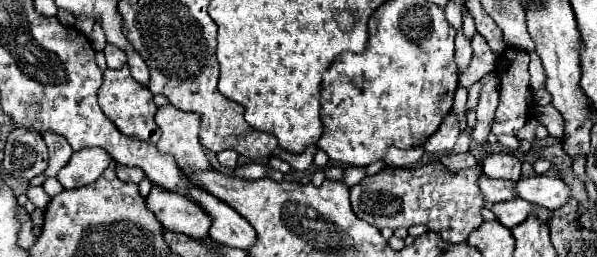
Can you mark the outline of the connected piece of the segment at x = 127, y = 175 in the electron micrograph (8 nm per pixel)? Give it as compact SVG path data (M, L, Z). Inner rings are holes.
M116 165L116 177L120 181L132 181L132 183L140 183L146 175L144 171L138 171L138 167L126 167L126 165Z

